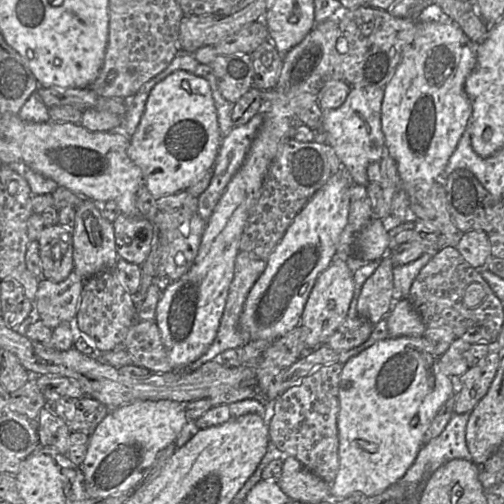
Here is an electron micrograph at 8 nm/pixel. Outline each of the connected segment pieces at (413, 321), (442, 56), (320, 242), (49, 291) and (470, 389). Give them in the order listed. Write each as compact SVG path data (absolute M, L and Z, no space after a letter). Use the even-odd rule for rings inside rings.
M408 298L393 304L386 322L389 338L423 337L427 328Z
M451 20L419 21L414 39L403 51L395 73L385 85L381 106L381 127L385 147L397 163L401 185L407 190L420 183L440 179L455 151L472 114L471 102L464 84L476 63L476 46Z
M341 168L306 203L267 259L266 268L245 300L241 329L250 341L274 341L300 324L301 315L319 274L335 259L340 235L347 225L351 177Z
M75 271L59 283L40 277L33 302L39 320L53 330L62 322L76 318L83 283Z
M489 352L478 365L469 368L459 378L452 378L454 392L458 394L455 414L471 412L478 405L489 390L500 361L497 352Z

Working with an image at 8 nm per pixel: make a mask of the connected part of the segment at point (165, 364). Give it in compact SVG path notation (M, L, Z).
M136 321L123 344L132 356L134 365L146 368L151 373L173 371L155 321Z

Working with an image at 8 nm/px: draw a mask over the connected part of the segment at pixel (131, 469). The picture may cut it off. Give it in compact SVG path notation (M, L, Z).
M139 400L110 410L90 436L85 459L79 466L88 494L97 501L132 492L160 451L171 445L189 422L184 404L171 400Z

